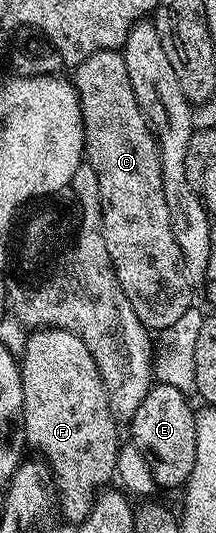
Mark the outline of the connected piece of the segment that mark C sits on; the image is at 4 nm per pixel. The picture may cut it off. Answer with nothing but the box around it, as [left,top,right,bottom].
[72,49,192,330]

